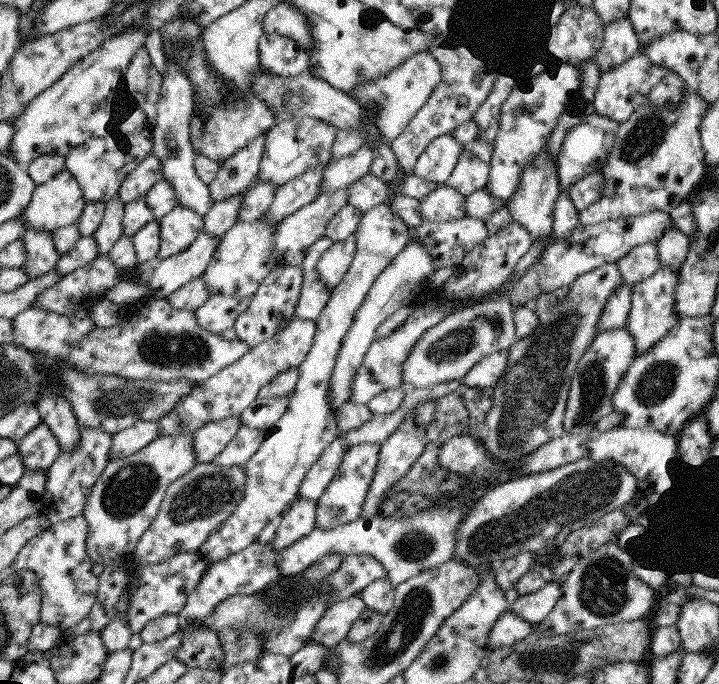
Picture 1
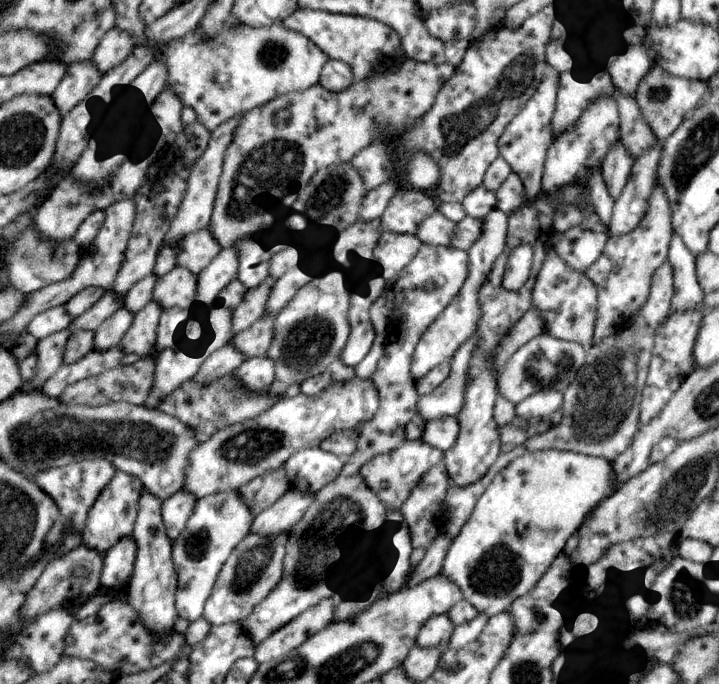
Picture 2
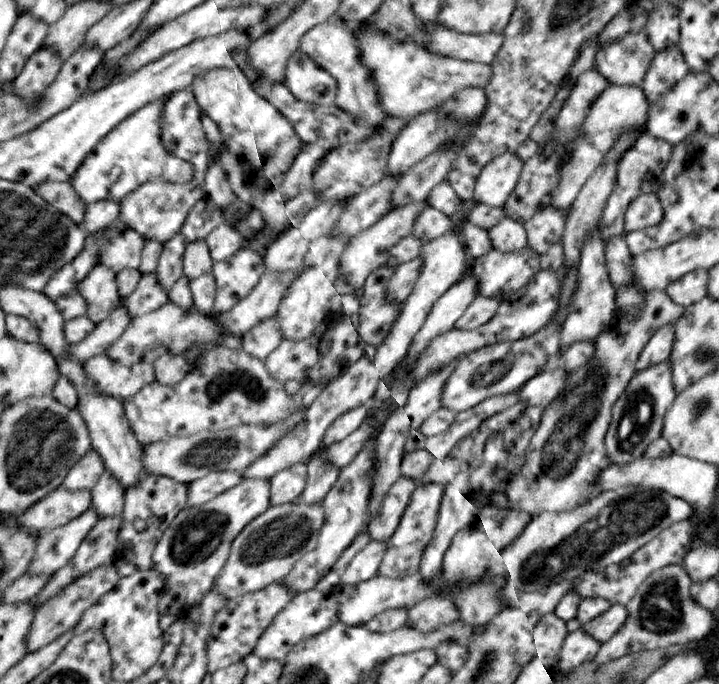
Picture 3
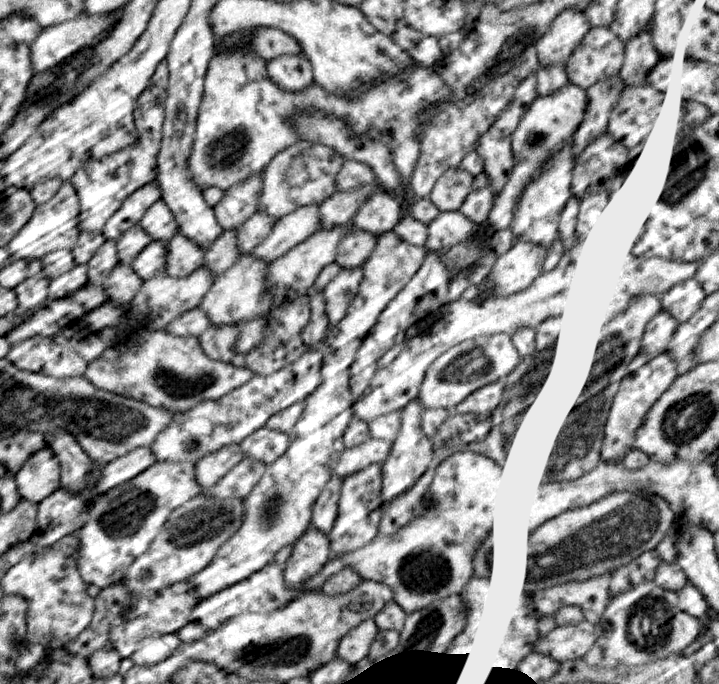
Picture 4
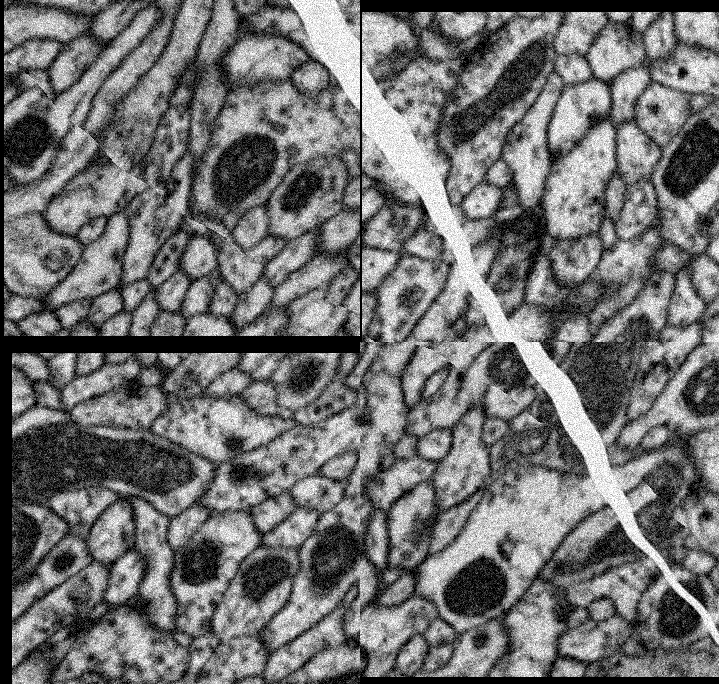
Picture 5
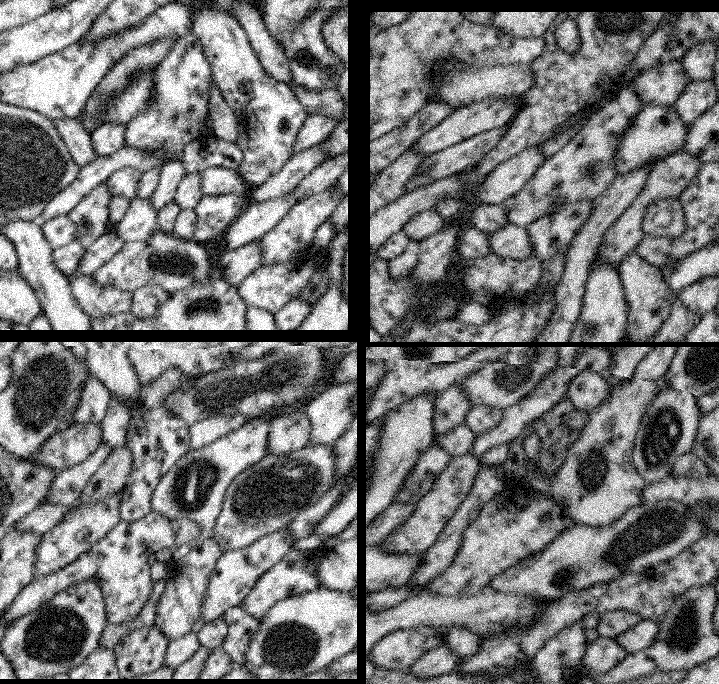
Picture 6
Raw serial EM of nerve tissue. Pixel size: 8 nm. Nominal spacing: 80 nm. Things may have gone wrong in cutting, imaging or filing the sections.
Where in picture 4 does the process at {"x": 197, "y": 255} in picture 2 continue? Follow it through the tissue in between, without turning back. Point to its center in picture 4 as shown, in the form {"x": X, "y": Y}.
{"x": 160, "y": 223}

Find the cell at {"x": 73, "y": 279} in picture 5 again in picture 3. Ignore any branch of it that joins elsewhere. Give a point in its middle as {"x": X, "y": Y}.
{"x": 121, "y": 249}

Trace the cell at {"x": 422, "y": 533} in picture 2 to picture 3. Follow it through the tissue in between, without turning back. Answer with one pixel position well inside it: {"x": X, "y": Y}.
{"x": 403, "y": 559}

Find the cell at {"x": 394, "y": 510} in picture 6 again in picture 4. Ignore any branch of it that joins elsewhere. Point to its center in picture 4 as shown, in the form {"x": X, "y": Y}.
{"x": 313, "y": 551}

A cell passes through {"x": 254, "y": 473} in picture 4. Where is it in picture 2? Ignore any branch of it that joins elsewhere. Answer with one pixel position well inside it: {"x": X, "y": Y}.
{"x": 289, "y": 510}

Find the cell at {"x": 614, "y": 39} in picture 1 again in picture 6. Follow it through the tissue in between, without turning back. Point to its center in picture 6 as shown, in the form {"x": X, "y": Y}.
{"x": 699, "y": 97}

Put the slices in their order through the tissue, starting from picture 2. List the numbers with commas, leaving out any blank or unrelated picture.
2, 5, 4, 1, 3, 6

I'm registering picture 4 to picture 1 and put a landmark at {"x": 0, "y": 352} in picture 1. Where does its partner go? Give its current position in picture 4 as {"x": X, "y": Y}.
{"x": 3, "y": 372}

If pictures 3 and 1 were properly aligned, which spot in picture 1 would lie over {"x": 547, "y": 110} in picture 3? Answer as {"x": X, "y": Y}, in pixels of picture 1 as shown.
{"x": 499, "y": 88}

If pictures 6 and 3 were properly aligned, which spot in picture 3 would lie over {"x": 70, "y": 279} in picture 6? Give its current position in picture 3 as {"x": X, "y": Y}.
{"x": 90, "y": 352}

